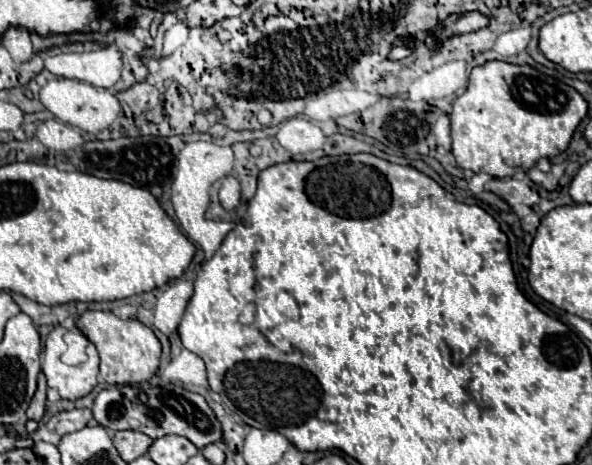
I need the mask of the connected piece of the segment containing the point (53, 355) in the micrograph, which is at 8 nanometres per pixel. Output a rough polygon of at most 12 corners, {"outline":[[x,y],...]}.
{"outline":[[53,328],[41,364],[49,388],[77,400],[97,386],[99,354],[87,348],[87,362],[61,362],[65,328]]}

